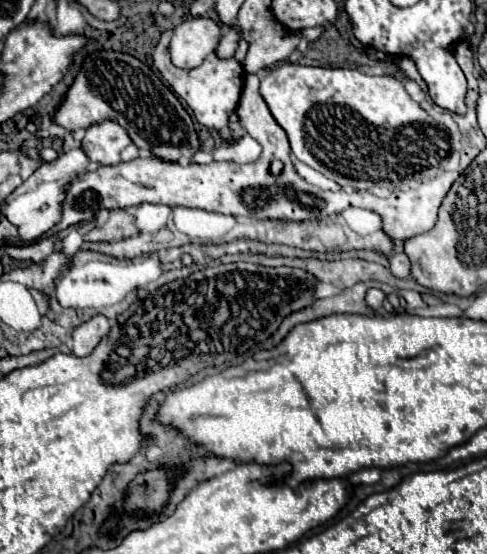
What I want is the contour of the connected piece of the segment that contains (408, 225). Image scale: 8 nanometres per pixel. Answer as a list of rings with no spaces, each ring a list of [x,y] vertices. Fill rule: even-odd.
[[[246,75],[246,85],[244,85],[244,91],[242,91],[242,97],[240,97],[240,105],[236,109],[236,113],[240,117],[240,125],[250,133],[250,137],[254,137],[262,145],[262,155],[260,155],[258,161],[254,161],[250,165],[238,165],[238,163],[230,163],[230,161],[214,161],[214,163],[208,163],[208,165],[192,163],[188,167],[182,167],[180,163],[166,163],[166,161],[160,161],[156,157],[150,157],[150,159],[134,159],[134,161],[128,161],[128,163],[98,167],[96,171],[90,171],[90,173],[84,173],[82,177],[74,177],[72,179],[72,183],[66,189],[66,199],[62,201],[62,219],[60,219],[60,223],[56,223],[42,237],[50,237],[56,231],[62,231],[62,229],[66,229],[70,225],[78,225],[78,223],[84,223],[84,221],[92,219],[92,213],[96,213],[98,207],[102,207],[102,209],[124,209],[124,207],[134,207],[134,205],[138,205],[142,201],[152,201],[152,203],[168,205],[168,207],[194,207],[194,209],[214,211],[214,213],[222,213],[222,215],[242,215],[242,217],[258,217],[258,219],[264,219],[264,217],[270,217],[270,219],[296,219],[296,221],[304,221],[304,219],[312,219],[312,217],[330,217],[330,215],[338,215],[340,211],[344,211],[348,207],[356,207],[378,213],[382,217],[384,233],[388,237],[392,237],[394,241],[406,241],[406,239],[418,235],[420,233],[420,221],[424,217],[434,217],[434,211],[438,215],[438,207],[440,207],[444,195],[448,193],[450,185],[456,181],[456,177],[462,171],[446,173],[442,177],[434,177],[430,183],[424,183],[424,185],[420,185],[420,181],[416,181],[412,185],[408,185],[404,181],[402,185],[398,185],[394,181],[376,182],[371,179],[351,179],[347,186],[342,186],[333,179],[322,175],[319,171],[312,169],[310,165],[302,163],[291,152],[295,170],[299,174],[296,175],[292,165],[290,165],[290,151],[288,151],[288,141],[286,141],[288,137],[286,137],[284,129],[280,129],[280,125],[276,125],[276,121],[272,121],[272,113],[270,113],[266,101],[258,93],[258,83],[260,81],[258,81],[256,75]],[[276,159],[280,159],[284,163],[282,175],[278,175],[278,177],[274,177],[270,173],[270,165]]]

